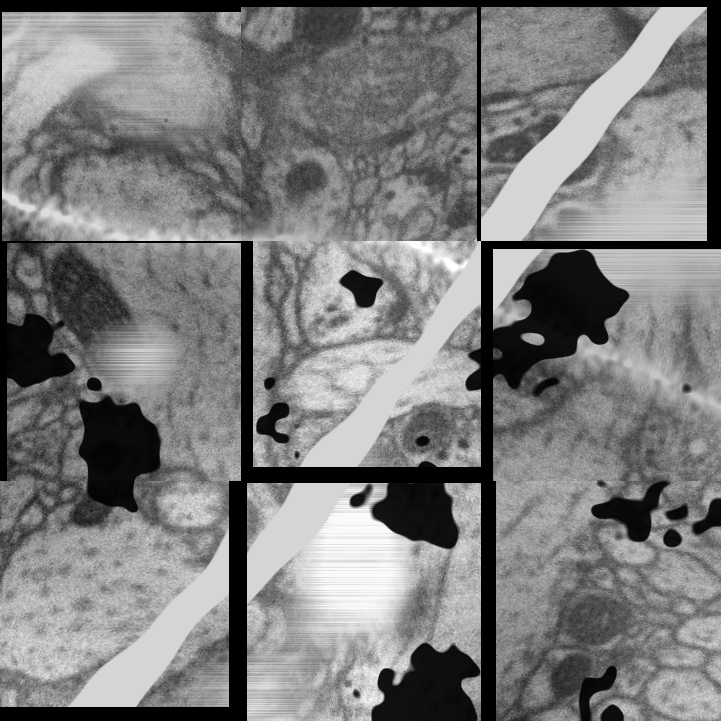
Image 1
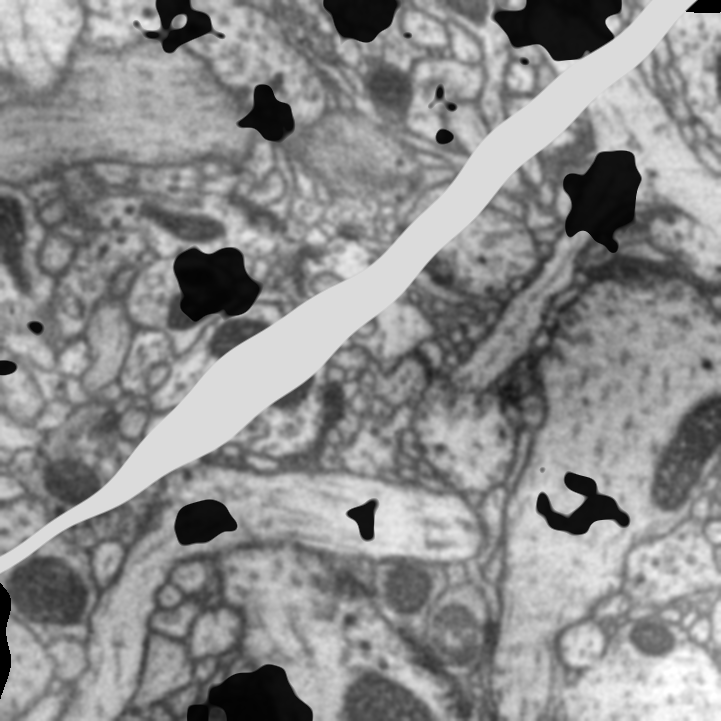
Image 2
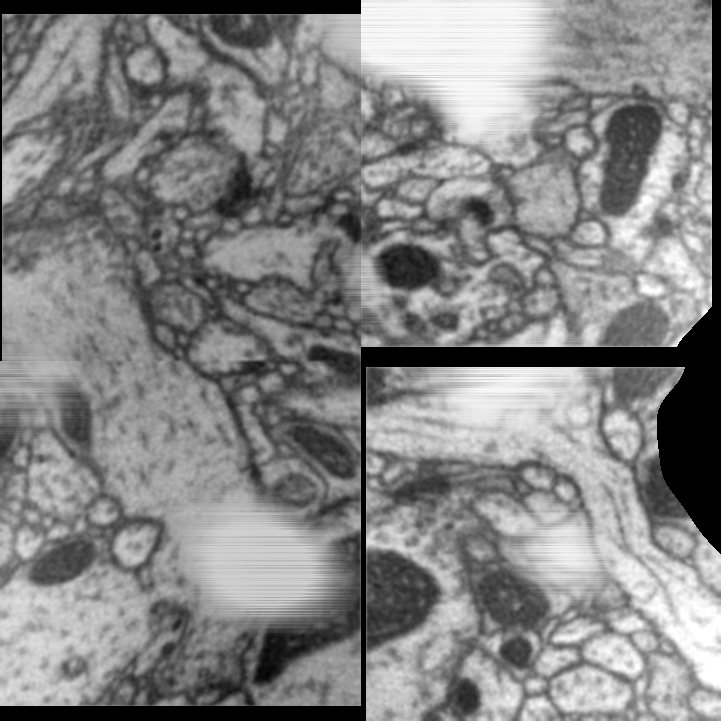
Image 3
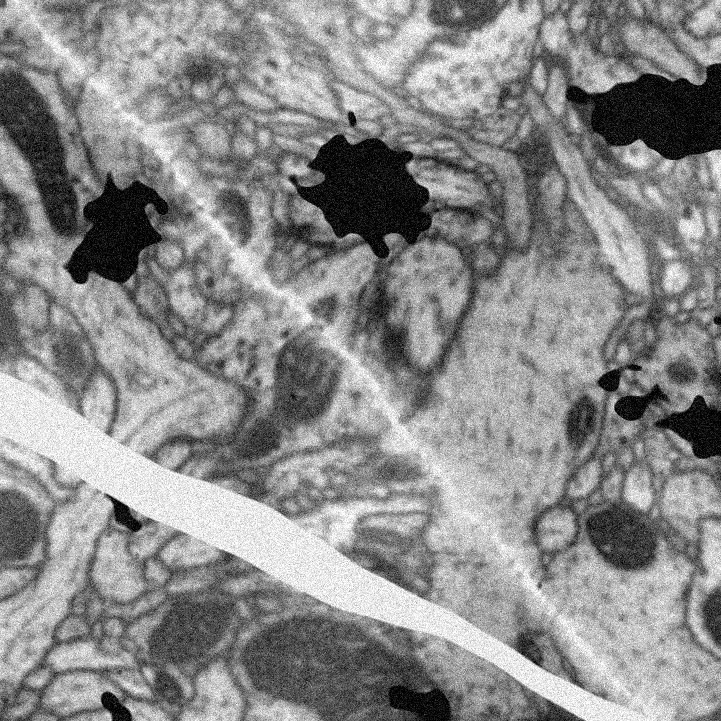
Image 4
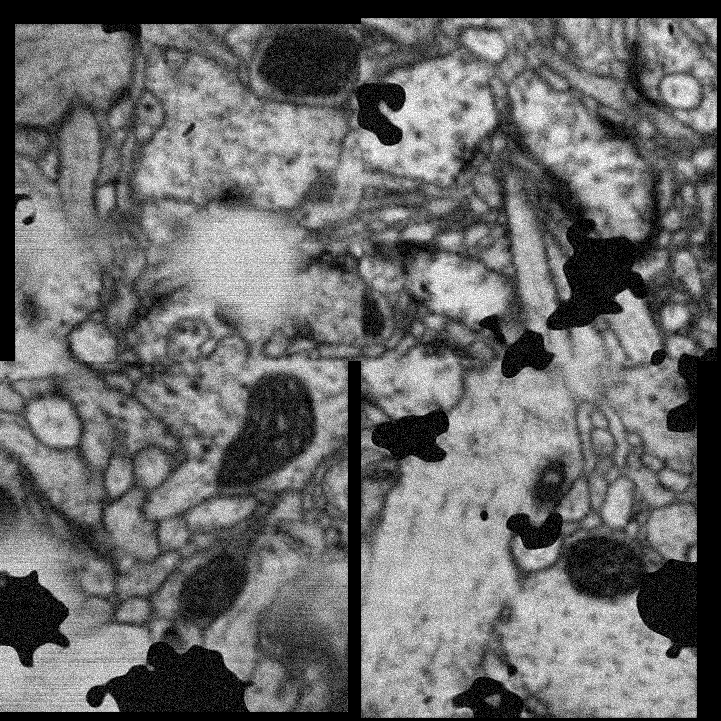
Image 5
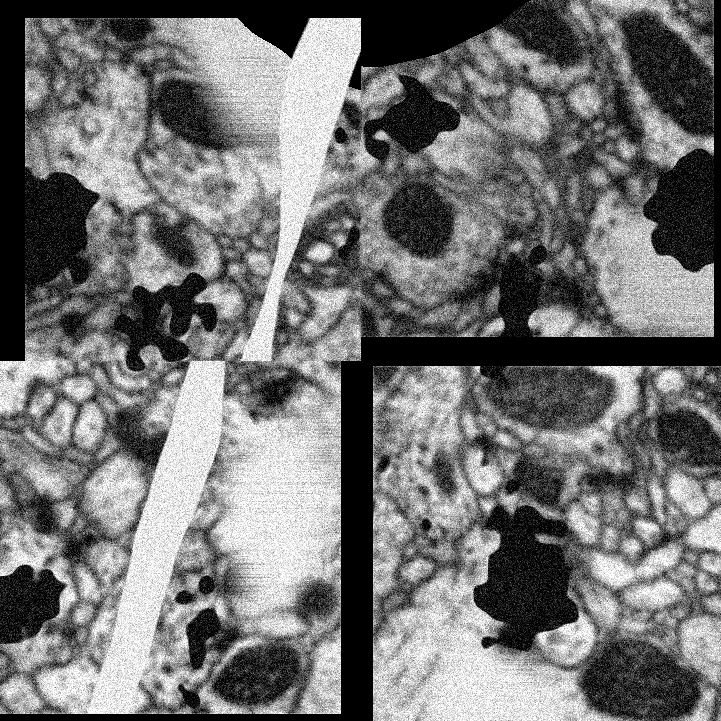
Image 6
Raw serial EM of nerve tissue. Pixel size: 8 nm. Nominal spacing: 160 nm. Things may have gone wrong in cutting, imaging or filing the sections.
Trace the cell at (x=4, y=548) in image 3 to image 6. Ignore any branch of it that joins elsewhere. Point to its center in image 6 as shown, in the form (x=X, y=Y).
(x=709, y=644)

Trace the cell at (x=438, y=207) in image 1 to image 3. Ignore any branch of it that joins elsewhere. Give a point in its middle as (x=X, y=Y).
(x=253, y=254)

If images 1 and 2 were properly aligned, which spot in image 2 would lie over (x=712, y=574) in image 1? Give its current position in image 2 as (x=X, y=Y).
(x=116, y=683)

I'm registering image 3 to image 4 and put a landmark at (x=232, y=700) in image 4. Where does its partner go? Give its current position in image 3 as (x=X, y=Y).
(x=451, y=639)

